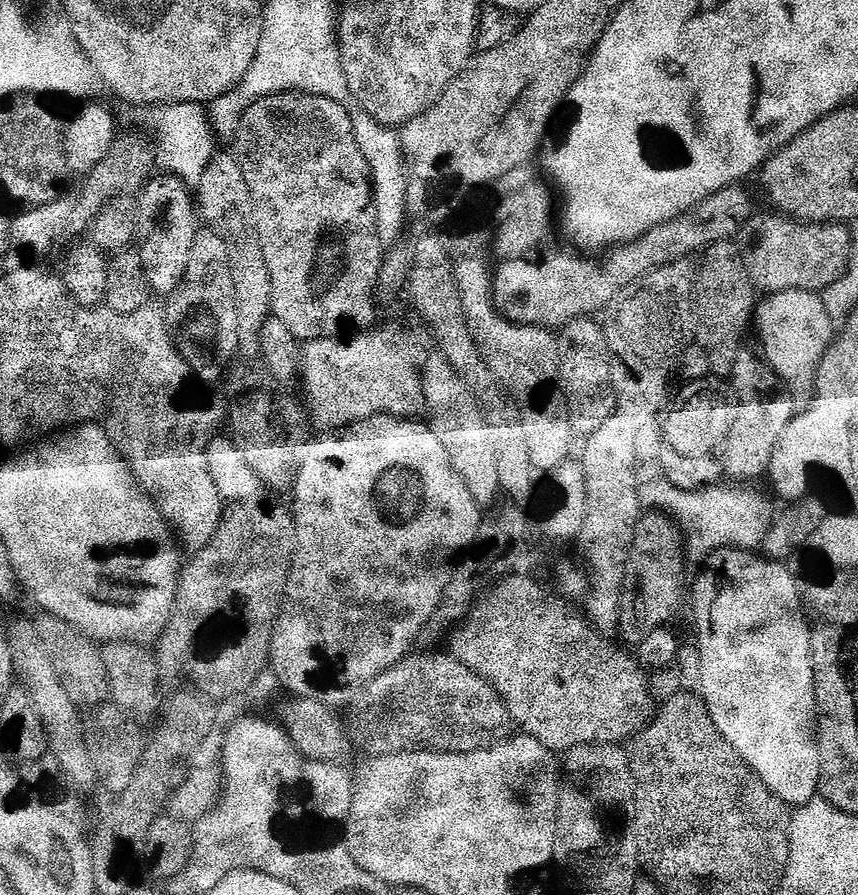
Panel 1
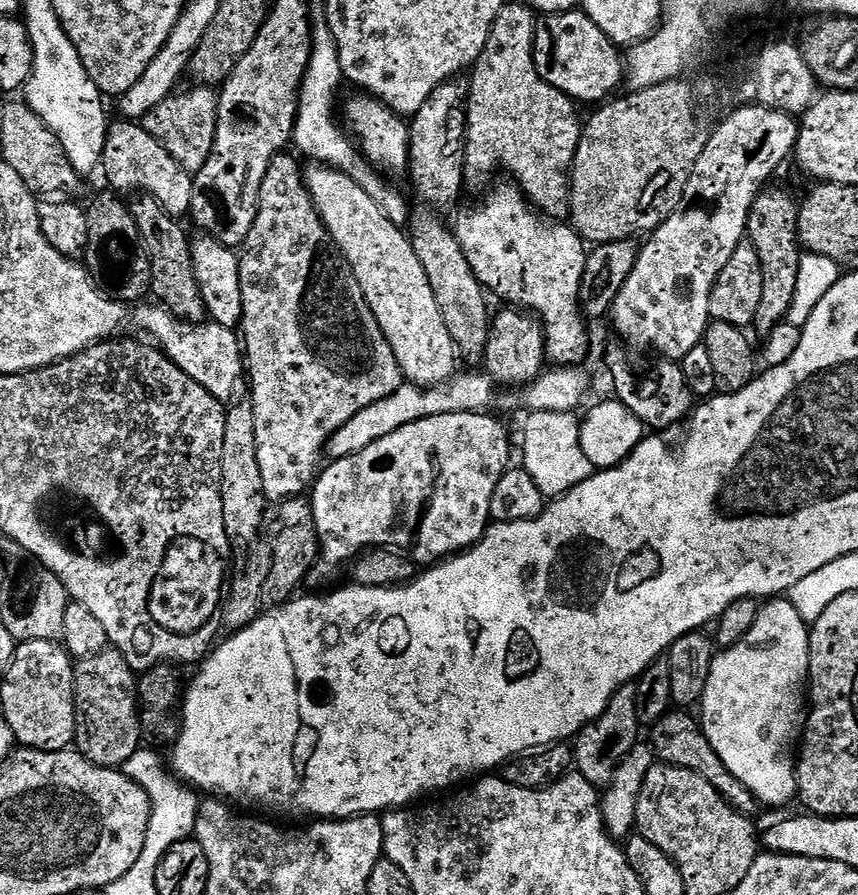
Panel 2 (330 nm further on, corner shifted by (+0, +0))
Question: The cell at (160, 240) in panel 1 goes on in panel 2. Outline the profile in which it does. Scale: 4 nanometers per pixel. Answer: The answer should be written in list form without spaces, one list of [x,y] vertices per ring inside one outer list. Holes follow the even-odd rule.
[[[136,122],[113,123],[108,130],[102,173],[108,179],[107,187],[117,194],[132,192],[152,196],[172,216],[184,218],[192,211],[192,178],[188,172],[154,138],[148,131]]]

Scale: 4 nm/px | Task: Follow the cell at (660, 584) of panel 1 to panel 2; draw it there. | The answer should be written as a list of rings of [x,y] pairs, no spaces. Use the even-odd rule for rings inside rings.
[[[635,683],[618,689],[610,698],[606,710],[592,724],[586,725],[574,740],[574,768],[598,790],[603,789],[614,778],[618,766],[625,756],[636,749],[641,739],[642,725],[638,718],[638,702],[636,701]]]

